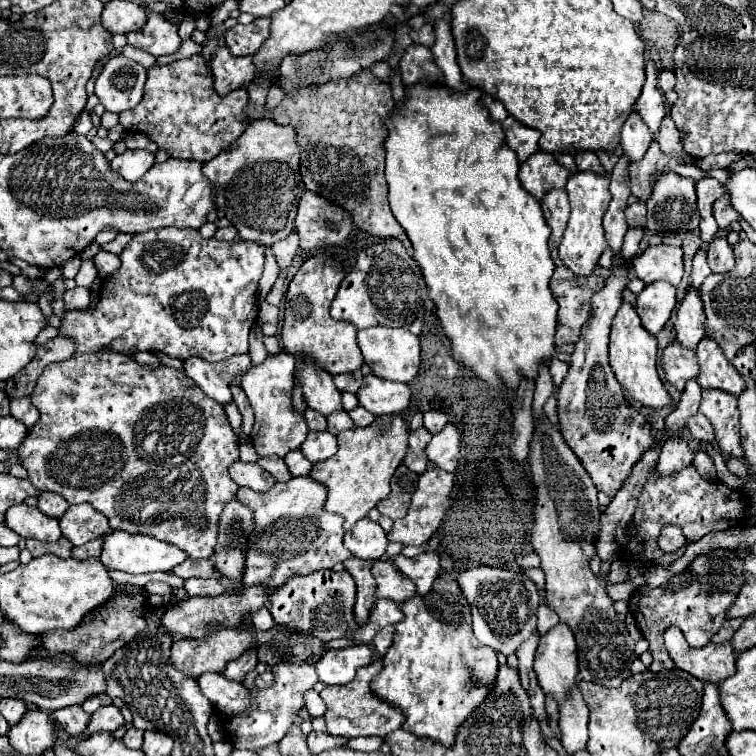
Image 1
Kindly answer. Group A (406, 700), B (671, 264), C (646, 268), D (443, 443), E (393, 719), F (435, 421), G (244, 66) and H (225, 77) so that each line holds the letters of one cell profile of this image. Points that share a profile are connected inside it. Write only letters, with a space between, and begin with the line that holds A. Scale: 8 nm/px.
A
B C
D
E
F
G H

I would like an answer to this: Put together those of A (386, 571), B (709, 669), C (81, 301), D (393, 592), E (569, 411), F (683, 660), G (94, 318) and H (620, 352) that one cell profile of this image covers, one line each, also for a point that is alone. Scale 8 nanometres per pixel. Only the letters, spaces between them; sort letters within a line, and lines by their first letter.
A D
B F
C
E
G
H

